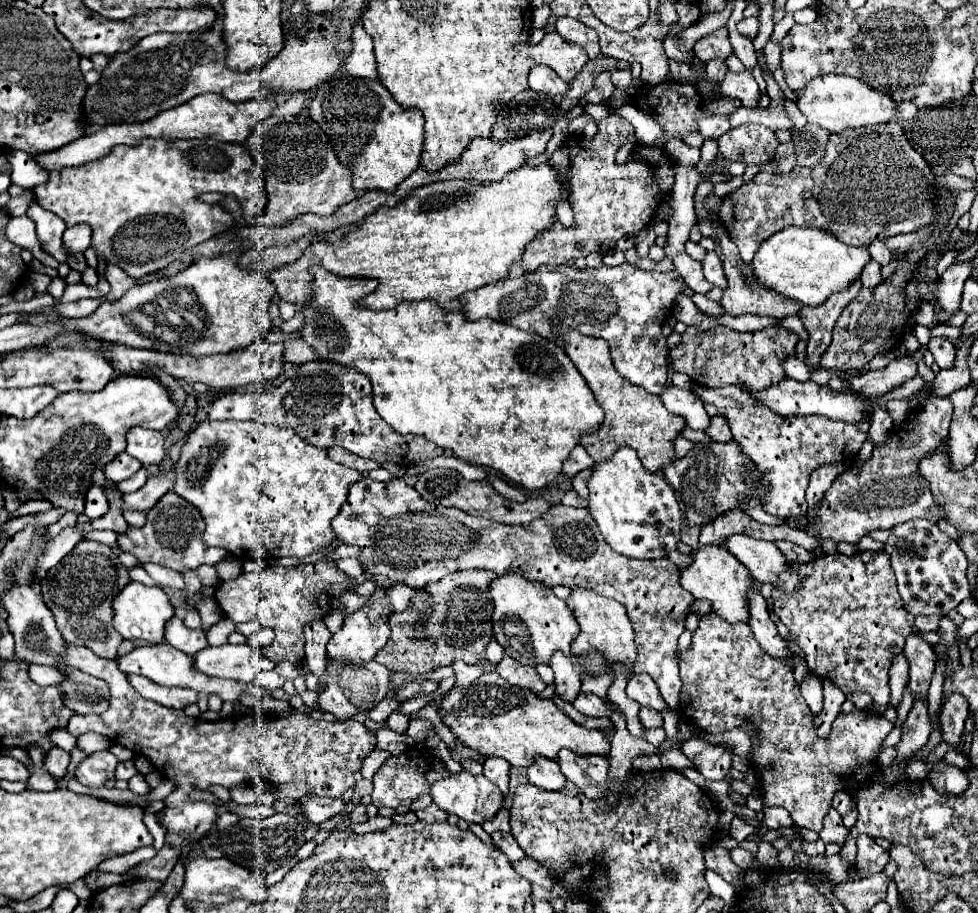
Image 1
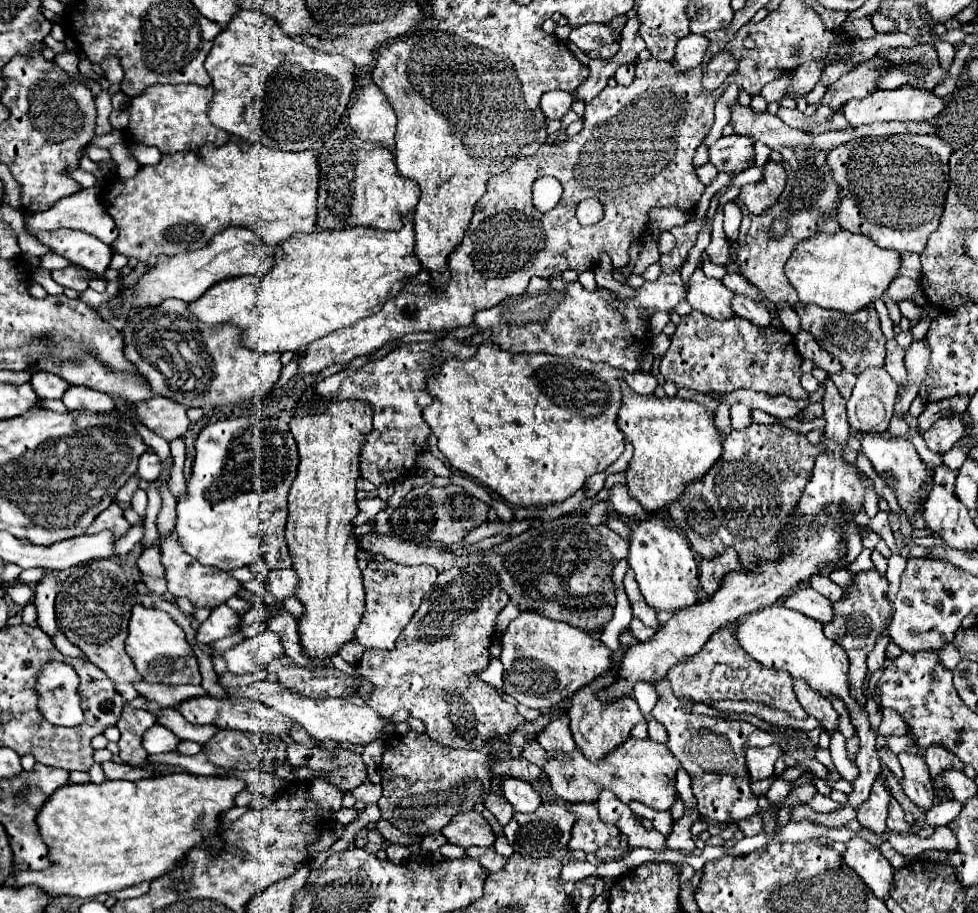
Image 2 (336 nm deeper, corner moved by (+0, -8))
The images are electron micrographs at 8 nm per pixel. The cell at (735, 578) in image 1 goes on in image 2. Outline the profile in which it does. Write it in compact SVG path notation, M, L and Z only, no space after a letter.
M780 602L764 608L764 612L754 612L748 616L748 620L744 620L742 624L738 624L736 630L736 638L740 642L740 646L756 660L760 660L766 668L774 668L774 670L786 670L790 672L794 678L802 678L808 686L812 686L816 692L820 692L824 698L838 698L844 702L846 712L850 716L852 726L856 728L856 736L860 738L860 750L856 756L856 766L860 770L858 778L852 782L852 792L848 794L846 804L840 810L834 812L814 812L808 806L792 806L790 814L792 820L810 820L816 824L824 824L824 826L832 826L832 828L844 828L850 820L856 818L856 808L868 800L872 784L880 772L880 762L876 758L874 746L876 746L876 732L870 728L868 722L868 714L866 708L860 706L856 702L856 698L850 694L850 682L848 682L848 656L844 652L844 648L840 644L836 644L834 640L826 638L822 632L822 624L796 612L790 610L786 606L782 606Z

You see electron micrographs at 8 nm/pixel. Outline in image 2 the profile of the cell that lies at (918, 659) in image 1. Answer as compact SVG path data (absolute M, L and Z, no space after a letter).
M902 752L898 754L898 760L904 770L904 778L902 778L904 794L920 810L930 810L934 804L934 792L932 792L932 784L928 778L928 768L924 766L924 758Z

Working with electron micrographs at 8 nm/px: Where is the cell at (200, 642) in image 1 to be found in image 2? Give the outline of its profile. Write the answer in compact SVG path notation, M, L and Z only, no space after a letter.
M220 604L212 610L212 614L200 624L198 632L196 632L196 640L204 642L204 644L212 644L218 638L230 636L238 630L242 618L236 610L232 610L226 604Z

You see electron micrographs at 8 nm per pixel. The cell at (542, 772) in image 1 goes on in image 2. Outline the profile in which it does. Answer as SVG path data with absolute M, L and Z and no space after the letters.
M578 802L578 804L570 804L570 810L576 814L572 838L568 842L568 846L572 850L582 850L586 854L594 854L600 846L604 846L612 838L620 836L620 830L616 826L602 822L594 804Z

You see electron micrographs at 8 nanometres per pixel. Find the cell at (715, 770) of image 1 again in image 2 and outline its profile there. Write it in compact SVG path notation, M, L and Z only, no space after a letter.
M778 744L766 746L766 748L750 748L746 750L746 762L752 782L772 778L774 776L774 764L784 754L784 750Z

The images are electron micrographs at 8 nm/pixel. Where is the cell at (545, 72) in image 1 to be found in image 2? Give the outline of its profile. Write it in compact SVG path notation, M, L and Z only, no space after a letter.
M554 90L554 92L546 92L542 96L540 106L542 106L542 112L544 112L544 116L548 120L560 120L570 110L572 102L574 102L574 98L572 98L570 92L558 92L558 90Z

